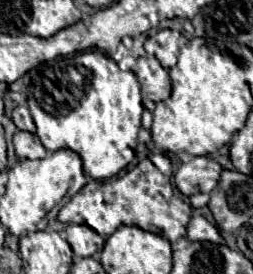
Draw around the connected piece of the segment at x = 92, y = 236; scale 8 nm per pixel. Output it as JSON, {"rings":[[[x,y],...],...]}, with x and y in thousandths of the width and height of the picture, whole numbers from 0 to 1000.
{"rings":[[[265,821],[257,872],[304,938],[375,938],[415,887],[415,872],[344,821]]]}

